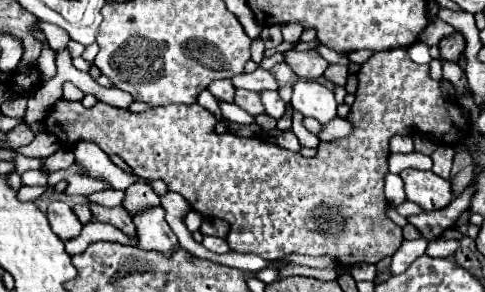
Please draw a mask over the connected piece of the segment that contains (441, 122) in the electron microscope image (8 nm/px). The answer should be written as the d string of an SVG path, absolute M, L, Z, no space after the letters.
M389 49L389 51L379 51L375 53L367 63L361 65L359 69L359 89L357 89L357 99L355 103L351 105L351 113L347 115L347 121L353 125L353 131L343 137L343 139L335 139L335 141L329 141L329 143L321 143L321 147L317 147L317 155L311 157L311 159L305 159L301 157L299 153L295 151L287 151L287 149L281 149L261 137L237 137L237 135L231 135L231 133L223 133L223 135L217 135L213 131L217 119L205 111L201 105L165 105L165 107L151 107L143 113L129 113L127 109L117 109L117 107L111 107L111 105L105 105L105 103L97 103L93 109L85 109L81 103L69 103L69 101L63 101L59 99L51 113L47 115L45 119L45 127L49 133L57 135L59 141L63 145L73 145L77 141L93 141L97 143L107 155L119 155L129 167L131 171L137 175L137 177L143 177L143 179L161 179L165 181L167 189L169 191L175 191L175 193L181 193L187 203L191 205L193 211L199 211L203 217L217 217L217 219L223 219L229 223L229 235L227 235L227 243L229 243L229 249L235 251L235 253L253 253L253 255L259 255L267 261L273 261L273 259L279 259L283 255L289 255L289 253L299 253L299 255L329 255L335 259L335 263L339 267L353 267L357 263L379 263L383 257L391 257L399 245L403 243L403 235L401 235L401 227L395 225L389 217L387 217L387 199L385 199L385 193L383 193L383 185L385 185L385 173L389 173L389 141L393 135L409 135L411 131L419 131L419 133L427 133L427 135L433 135L437 137L441 143L445 145L459 145L467 135L469 135L469 119L465 117L461 105L457 99L453 97L445 97L441 93L441 81L433 81L429 77L429 65L417 65L413 63L409 57L407 57L407 51L405 49Z

